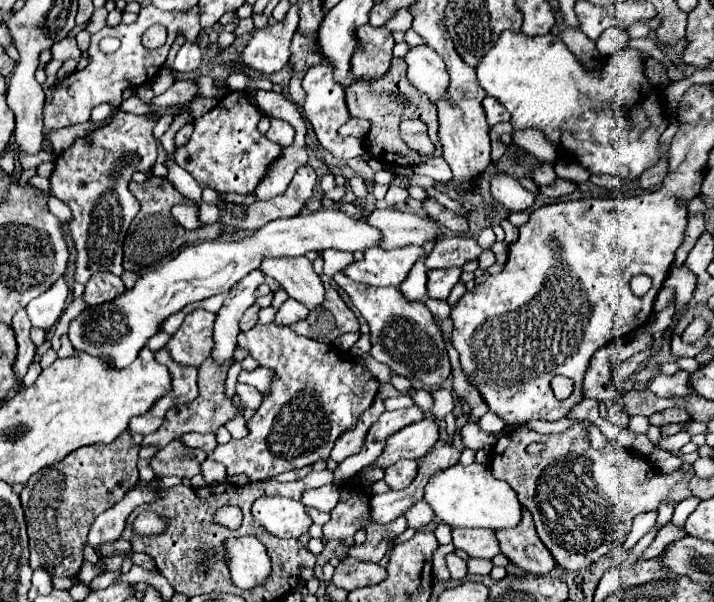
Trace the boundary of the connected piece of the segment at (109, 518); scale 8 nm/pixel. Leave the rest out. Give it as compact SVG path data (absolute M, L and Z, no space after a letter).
M152 488L126 492L126 496L118 504L114 504L110 510L102 512L94 520L94 524L90 528L90 534L88 534L88 542L92 544L92 548L96 548L96 552L98 552L98 546L102 542L114 542L114 540L118 540L120 534L122 534L122 530L124 530L124 522L126 522L128 514L134 508L138 508L138 506L142 506L146 502L152 502L156 496L158 496L156 490L152 490Z

